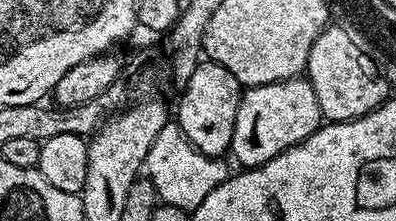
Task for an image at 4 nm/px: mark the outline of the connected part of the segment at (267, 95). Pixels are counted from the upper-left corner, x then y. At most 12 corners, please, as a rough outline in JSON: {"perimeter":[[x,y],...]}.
{"perimeter":[[308,78],[242,90],[231,155],[258,167],[322,123]]}

